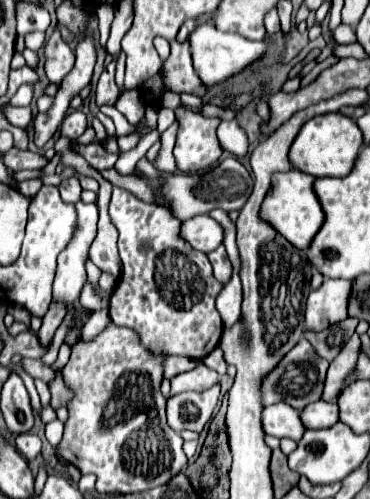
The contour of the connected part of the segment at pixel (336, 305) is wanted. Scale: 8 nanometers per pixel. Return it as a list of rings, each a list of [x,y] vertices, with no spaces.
[[[326,279],[320,289],[312,291],[306,301],[306,329],[322,331],[332,323],[348,317],[348,299],[354,281]]]

